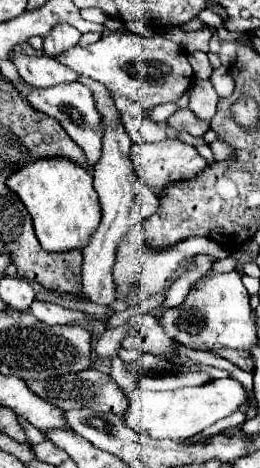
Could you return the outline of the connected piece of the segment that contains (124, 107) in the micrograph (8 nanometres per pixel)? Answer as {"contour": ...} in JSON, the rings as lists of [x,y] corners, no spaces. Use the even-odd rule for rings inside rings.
{"contour":[[[131,31],[105,33],[89,47],[75,45],[59,57],[59,63],[71,67],[79,75],[97,79],[111,91],[117,109],[121,111],[125,131],[131,135],[134,144],[159,142],[167,138],[163,125],[149,119],[149,109],[159,103],[175,103],[193,81],[193,67],[187,53],[163,35],[141,37]]]}

